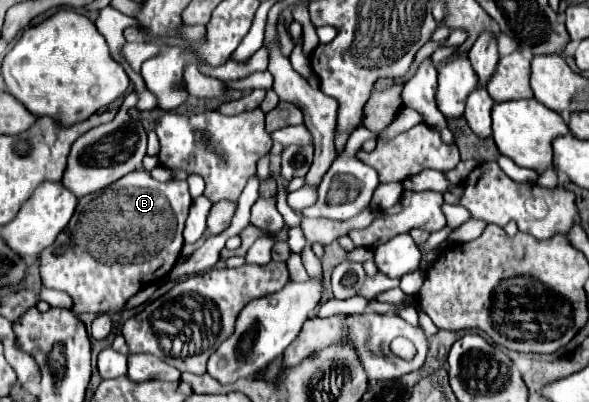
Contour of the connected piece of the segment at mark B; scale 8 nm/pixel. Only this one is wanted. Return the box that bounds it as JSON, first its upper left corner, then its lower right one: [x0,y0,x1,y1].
[40,172,192,312]

